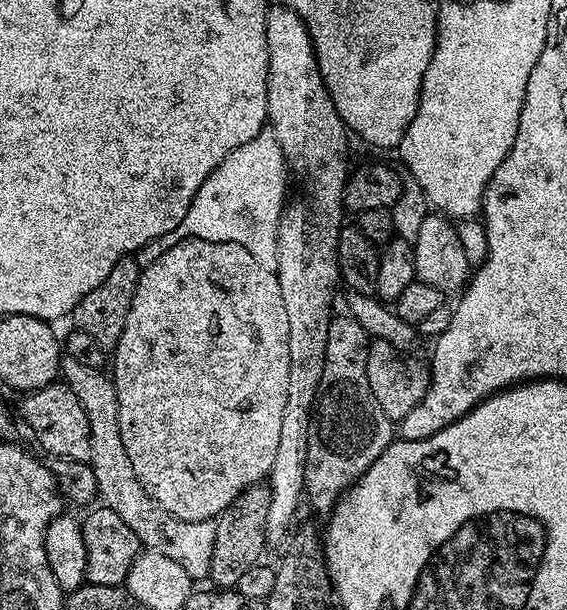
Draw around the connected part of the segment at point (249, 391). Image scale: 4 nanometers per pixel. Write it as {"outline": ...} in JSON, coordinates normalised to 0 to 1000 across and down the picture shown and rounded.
{"outline":[[[325,387],[316,393],[319,397],[289,408],[272,433],[249,441],[243,472],[222,518],[222,538],[215,538],[215,551],[201,569],[205,582],[194,587],[194,618],[206,643],[208,708],[236,780],[282,834],[326,857],[354,857],[381,852],[423,808],[464,792],[483,761],[497,710],[497,674],[504,670],[504,636],[511,630],[511,530],[485,448],[448,426],[434,407],[411,397],[374,397],[367,390]]]}

